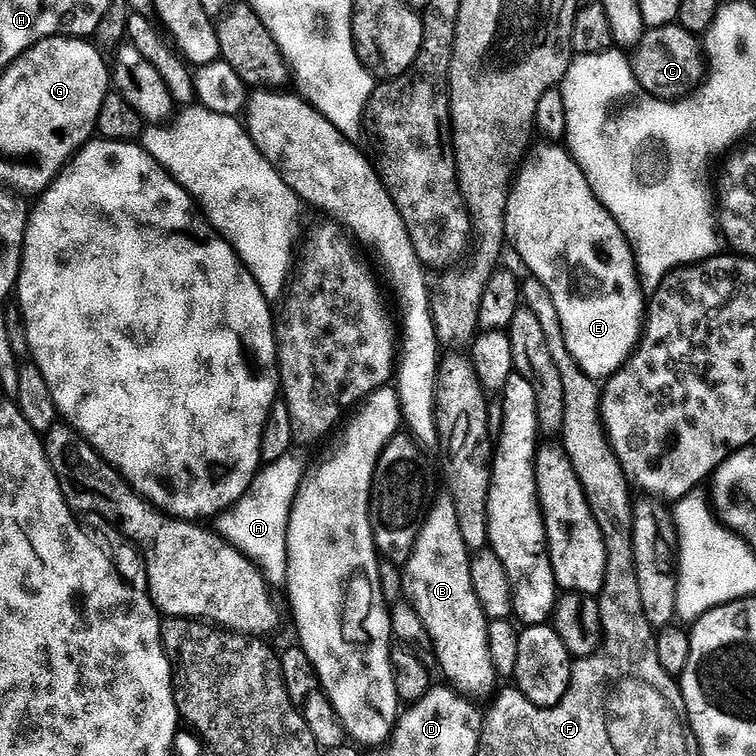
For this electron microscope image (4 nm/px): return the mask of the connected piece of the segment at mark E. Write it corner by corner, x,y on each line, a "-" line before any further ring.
544,144
541,148
531,149
516,173
509,194
505,230
507,239
512,244
516,243
521,262
532,271
529,273
550,290
550,298
554,298
554,306
562,322
566,346
574,362
578,362
581,370
592,380
607,381
632,357
640,343
646,319
646,292
636,270
636,253
632,251
626,234
606,206
602,206
586,174
572,159
567,147
555,148
552,144

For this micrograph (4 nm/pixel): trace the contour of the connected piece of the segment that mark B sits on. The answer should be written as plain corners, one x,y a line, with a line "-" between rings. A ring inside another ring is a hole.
444,502
436,509
429,511
424,517
424,525
420,536
416,540
414,550
410,554
408,563
403,565
404,592
408,603
417,612
418,618
425,624
426,630
432,639
432,649
435,659
440,659
440,668
449,685
461,696
472,702
484,702
489,698
484,692
492,696
488,688
494,692
498,688
498,675
494,662
490,656
490,642
488,641
489,619
478,602
478,594
474,594
474,582
470,582
470,562
472,556
470,549
462,538
462,530
458,530
458,514
456,507
451,502
-
472,684
484,684
484,692
476,688
472,692

